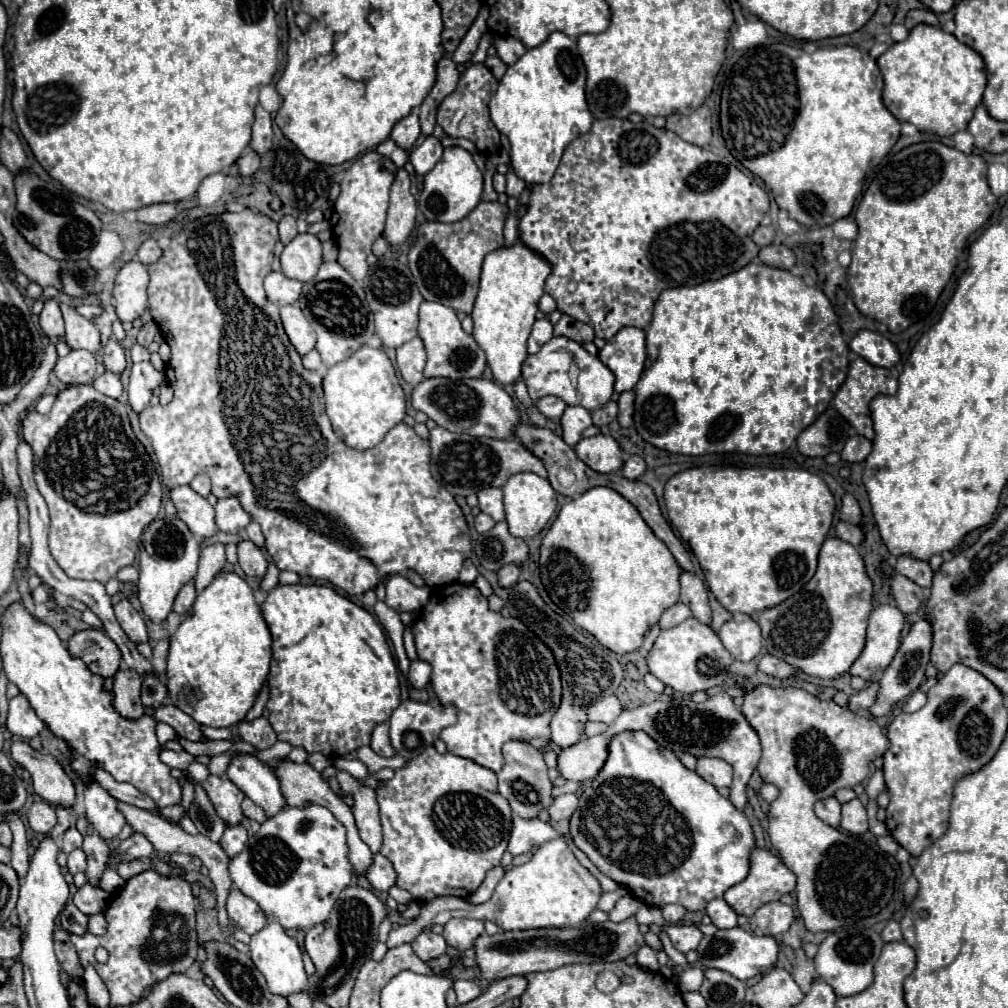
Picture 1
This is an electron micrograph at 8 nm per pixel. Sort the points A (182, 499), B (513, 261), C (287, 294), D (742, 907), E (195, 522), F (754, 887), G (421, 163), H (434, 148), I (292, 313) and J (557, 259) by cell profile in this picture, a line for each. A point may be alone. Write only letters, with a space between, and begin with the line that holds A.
A E
B
C
D F
G H
I
J

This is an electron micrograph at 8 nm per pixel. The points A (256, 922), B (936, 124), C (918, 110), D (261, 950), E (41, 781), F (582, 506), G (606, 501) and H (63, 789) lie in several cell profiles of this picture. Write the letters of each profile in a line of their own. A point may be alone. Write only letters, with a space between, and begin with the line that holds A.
A
B C
D
E H
F G

